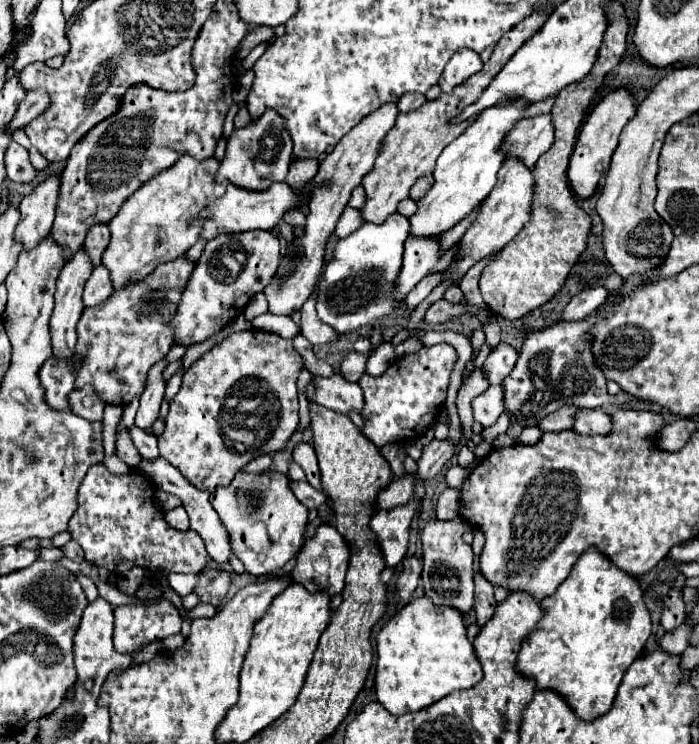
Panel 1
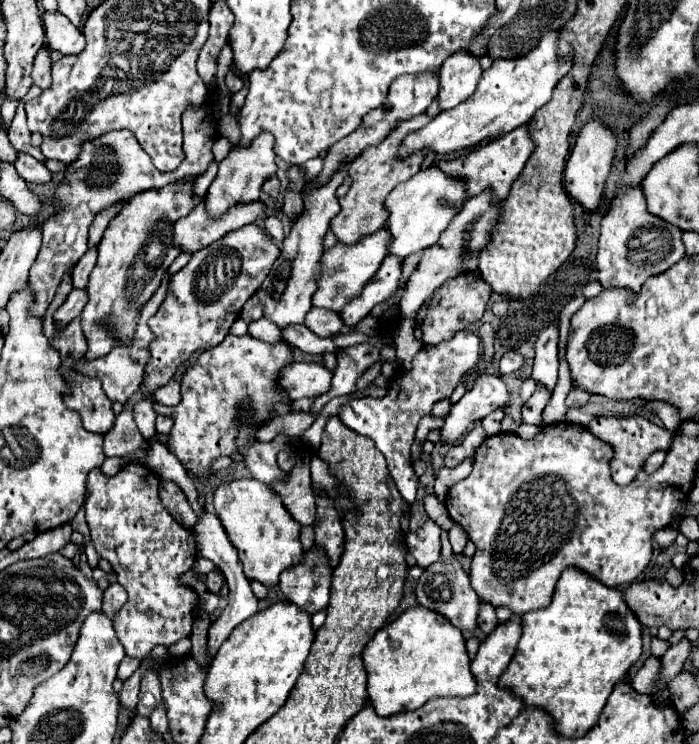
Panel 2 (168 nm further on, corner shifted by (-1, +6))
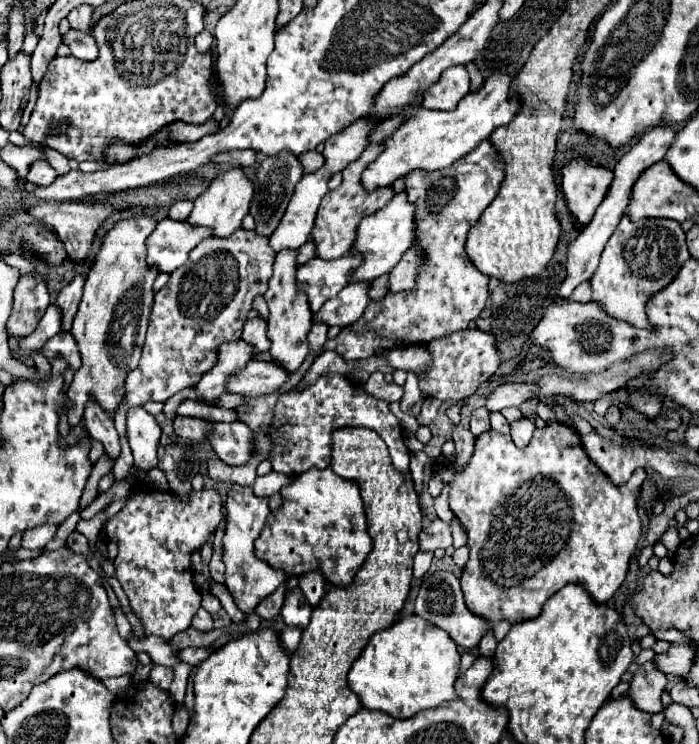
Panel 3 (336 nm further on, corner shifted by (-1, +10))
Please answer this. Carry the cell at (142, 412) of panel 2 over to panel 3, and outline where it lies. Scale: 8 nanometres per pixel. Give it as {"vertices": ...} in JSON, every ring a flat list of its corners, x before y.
{"vertices":[[136,406,128,410,128,440,134,454,134,464,148,472,156,468,156,448,160,440,160,426,152,414,148,414,144,408]]}

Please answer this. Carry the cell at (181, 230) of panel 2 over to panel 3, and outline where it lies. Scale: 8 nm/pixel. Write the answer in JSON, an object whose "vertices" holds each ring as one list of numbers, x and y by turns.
{"vertices":[[164,218,146,240,146,260,160,272,170,274,188,260,192,248,196,248,202,240,210,236,212,232,208,232,208,228,192,228,192,224,186,224,186,220,178,222]]}

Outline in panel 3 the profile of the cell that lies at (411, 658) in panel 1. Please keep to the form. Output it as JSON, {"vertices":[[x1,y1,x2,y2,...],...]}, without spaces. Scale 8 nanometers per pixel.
{"vertices":[[410,614,370,638,348,674,348,684,364,708,386,712,392,718,410,718,420,710,458,700,454,690,458,672,460,652,448,632,428,624,422,616]]}

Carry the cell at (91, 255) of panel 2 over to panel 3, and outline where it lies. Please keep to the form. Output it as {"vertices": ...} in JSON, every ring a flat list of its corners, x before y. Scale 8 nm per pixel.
{"vertices":[[76,274,74,280,64,286,56,298,56,304,64,310,64,314,68,314,68,318,64,318,64,324,62,324,62,330,70,330,72,326,72,320,74,320,74,314,78,310,78,304,80,304,80,296,82,296,82,286,84,286,84,276,82,274]]}

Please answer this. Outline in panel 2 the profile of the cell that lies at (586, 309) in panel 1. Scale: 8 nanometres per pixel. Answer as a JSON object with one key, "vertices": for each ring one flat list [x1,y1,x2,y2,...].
{"vertices":[[554,322,538,336,534,348,536,356,532,376,540,380,548,390,554,390,558,380,558,322]]}

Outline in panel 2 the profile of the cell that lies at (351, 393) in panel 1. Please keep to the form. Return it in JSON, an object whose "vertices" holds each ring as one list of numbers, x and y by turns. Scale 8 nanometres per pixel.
{"vertices":[[306,362,286,364,278,376,282,392,292,400,320,396,330,390,330,382,332,374,322,364,306,364]]}

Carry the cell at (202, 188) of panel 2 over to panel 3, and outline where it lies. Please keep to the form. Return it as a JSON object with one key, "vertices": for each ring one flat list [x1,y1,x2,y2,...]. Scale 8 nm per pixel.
{"vertices":[[179,200,175,202,169,209,168,218,173,220,185,220,194,207,194,201]]}

